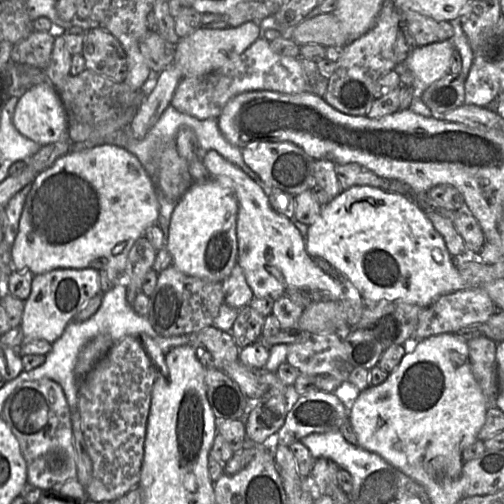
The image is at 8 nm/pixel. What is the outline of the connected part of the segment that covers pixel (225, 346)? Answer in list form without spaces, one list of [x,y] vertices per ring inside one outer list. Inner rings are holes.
[[[209,326],[187,335],[190,336],[190,345],[206,367],[222,370],[225,364],[239,360],[240,348],[230,332]]]

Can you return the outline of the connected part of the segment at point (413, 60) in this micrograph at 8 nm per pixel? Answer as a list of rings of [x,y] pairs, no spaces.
[[[452,39],[413,47],[404,62],[412,85],[424,90],[444,75],[451,73],[453,49]]]

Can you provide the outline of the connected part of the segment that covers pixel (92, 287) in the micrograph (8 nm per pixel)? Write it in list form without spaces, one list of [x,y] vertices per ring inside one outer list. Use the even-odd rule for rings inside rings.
[[[58,268],[34,275],[30,295],[24,301],[20,323],[23,330],[22,343],[38,339],[54,342],[62,335],[81,307],[100,292],[99,272],[95,268]]]

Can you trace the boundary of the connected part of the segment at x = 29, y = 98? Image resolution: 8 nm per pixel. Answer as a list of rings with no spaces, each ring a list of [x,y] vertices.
[[[47,80],[33,85],[19,98],[12,121],[23,136],[42,147],[66,136],[68,127],[64,106]]]

